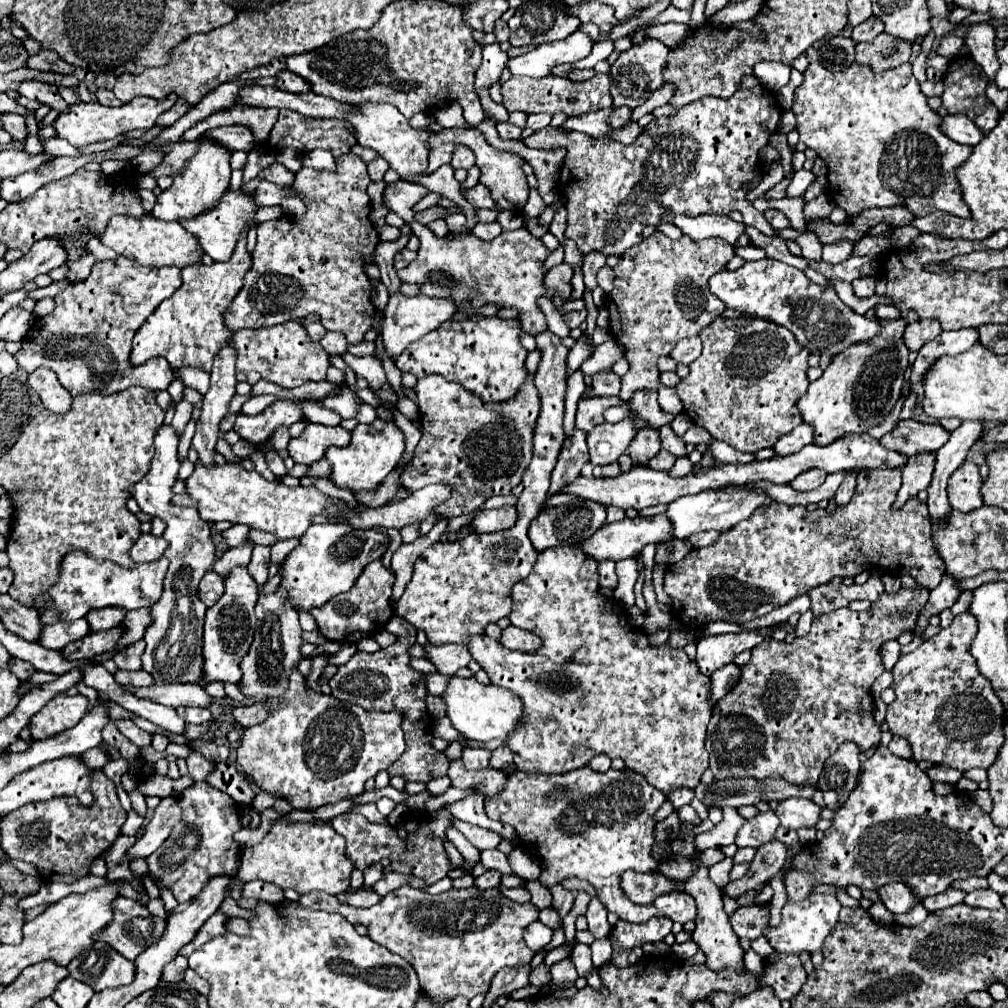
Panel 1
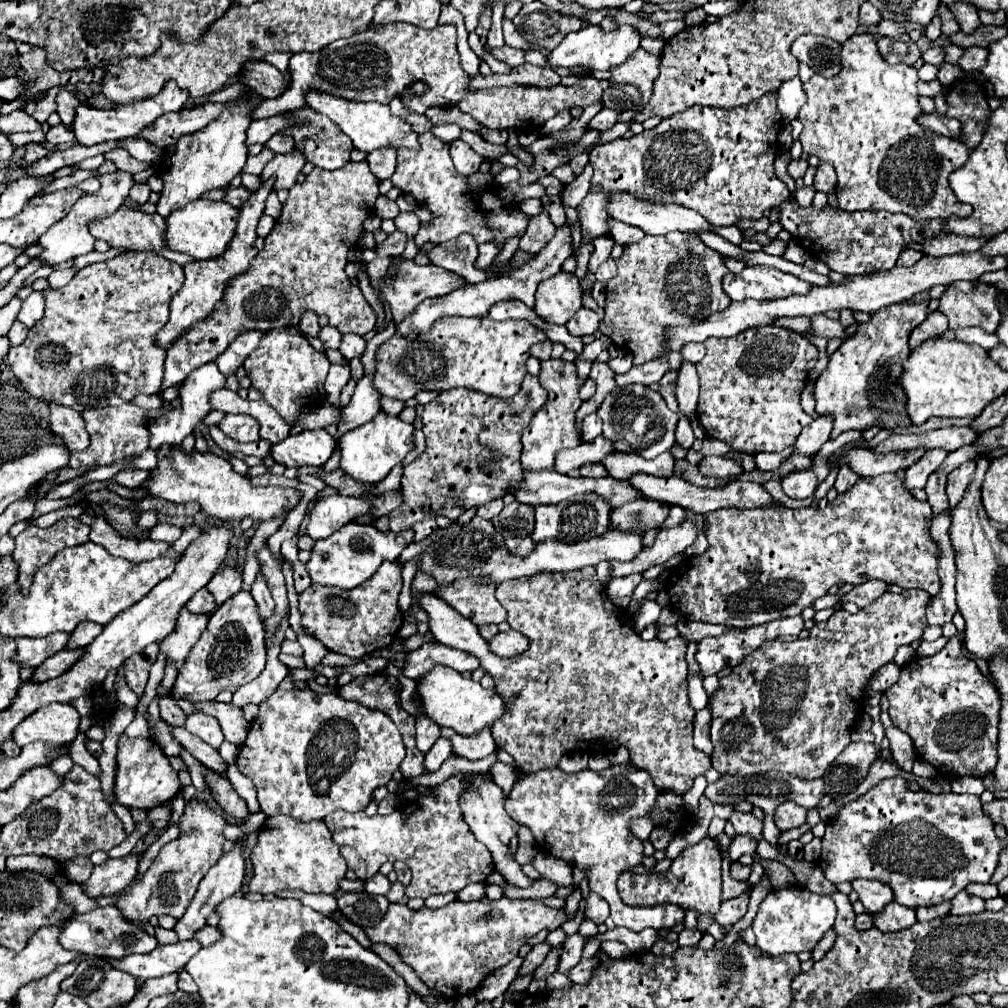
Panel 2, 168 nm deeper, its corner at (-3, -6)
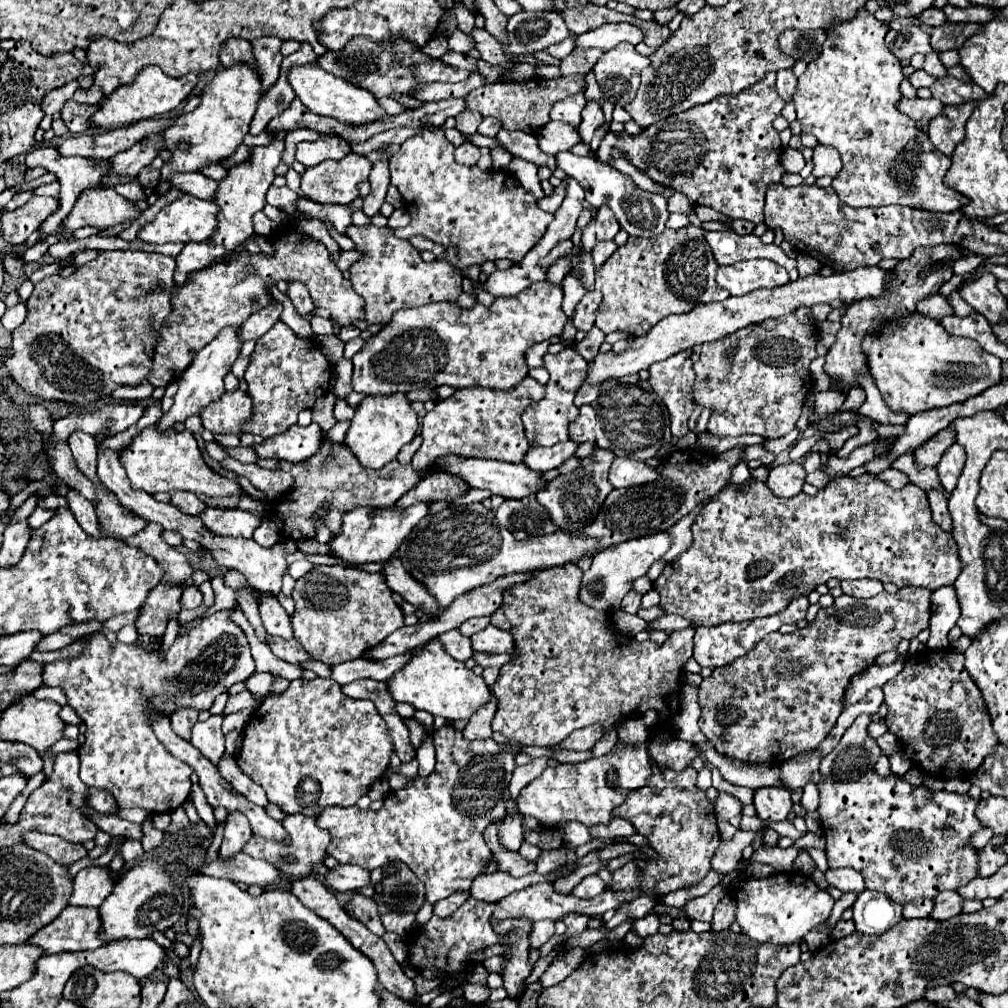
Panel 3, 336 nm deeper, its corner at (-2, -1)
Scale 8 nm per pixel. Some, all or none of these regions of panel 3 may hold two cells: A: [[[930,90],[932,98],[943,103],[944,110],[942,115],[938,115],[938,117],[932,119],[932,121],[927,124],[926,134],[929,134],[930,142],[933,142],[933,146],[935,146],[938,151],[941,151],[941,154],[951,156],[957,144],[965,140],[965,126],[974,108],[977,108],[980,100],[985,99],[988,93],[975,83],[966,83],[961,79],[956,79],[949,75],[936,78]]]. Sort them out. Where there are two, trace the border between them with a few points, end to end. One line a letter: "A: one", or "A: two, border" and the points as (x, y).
A: two, border (979, 101), (973, 99), (961, 102), (958, 105), (944, 106)

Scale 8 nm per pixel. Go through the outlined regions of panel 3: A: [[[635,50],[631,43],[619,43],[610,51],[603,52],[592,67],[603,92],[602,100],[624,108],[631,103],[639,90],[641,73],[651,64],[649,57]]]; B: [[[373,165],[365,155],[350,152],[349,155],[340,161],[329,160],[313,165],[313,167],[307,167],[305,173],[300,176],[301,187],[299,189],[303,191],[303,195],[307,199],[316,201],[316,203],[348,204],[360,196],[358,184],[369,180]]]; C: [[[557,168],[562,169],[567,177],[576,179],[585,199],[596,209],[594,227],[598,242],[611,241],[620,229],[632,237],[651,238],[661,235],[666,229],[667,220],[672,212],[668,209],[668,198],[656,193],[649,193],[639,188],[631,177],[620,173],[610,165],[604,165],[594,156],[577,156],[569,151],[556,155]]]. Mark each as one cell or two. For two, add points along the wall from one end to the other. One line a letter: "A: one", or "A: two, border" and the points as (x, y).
A: one
B: one
C: two, border (596, 211), (601, 206), (607, 206), (620, 228)

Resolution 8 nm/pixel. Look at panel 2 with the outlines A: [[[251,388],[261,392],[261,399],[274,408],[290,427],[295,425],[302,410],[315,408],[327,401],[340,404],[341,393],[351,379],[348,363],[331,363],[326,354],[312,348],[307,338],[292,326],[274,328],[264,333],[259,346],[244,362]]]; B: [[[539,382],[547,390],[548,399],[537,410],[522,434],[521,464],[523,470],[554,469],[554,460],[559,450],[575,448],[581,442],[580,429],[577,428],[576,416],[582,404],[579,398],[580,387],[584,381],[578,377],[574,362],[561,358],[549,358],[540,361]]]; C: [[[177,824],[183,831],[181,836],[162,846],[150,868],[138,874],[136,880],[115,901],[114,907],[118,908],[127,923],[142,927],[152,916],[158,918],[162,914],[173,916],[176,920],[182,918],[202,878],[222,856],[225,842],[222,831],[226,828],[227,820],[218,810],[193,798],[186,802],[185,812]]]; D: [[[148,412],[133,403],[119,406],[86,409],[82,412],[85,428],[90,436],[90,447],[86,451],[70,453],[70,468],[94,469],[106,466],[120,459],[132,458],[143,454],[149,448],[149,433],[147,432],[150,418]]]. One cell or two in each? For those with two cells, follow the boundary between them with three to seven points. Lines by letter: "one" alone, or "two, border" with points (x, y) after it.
A: two, border (331, 363), (323, 384), (327, 400)
B: one
C: one
D: one

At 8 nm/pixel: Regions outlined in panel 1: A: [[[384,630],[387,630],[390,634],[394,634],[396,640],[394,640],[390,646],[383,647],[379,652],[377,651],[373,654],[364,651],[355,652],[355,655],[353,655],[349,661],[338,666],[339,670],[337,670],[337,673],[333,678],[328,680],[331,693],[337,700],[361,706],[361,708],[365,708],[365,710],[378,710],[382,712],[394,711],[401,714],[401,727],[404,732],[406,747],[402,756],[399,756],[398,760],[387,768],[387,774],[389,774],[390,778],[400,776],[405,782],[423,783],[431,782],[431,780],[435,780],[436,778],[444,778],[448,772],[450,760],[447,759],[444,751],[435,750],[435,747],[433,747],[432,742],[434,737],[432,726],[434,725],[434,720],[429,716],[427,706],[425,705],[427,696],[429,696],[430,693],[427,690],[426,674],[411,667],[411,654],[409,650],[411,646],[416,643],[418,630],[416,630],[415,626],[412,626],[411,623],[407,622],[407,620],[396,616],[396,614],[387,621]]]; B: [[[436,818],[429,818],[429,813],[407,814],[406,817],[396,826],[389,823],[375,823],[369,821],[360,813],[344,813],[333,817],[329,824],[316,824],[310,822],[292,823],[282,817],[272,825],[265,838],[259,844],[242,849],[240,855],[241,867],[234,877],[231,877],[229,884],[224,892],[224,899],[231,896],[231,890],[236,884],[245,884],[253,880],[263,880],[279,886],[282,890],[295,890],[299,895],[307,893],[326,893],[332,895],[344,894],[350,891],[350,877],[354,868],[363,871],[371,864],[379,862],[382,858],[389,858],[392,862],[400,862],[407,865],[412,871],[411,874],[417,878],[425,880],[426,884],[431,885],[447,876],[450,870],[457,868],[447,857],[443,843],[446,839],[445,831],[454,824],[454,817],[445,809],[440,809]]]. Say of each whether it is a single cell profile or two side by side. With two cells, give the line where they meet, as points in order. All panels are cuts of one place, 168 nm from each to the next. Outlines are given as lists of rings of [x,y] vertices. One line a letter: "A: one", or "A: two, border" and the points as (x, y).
A: one
B: two, border (329, 825), (343, 838), (345, 842), (344, 853), (355, 867)

